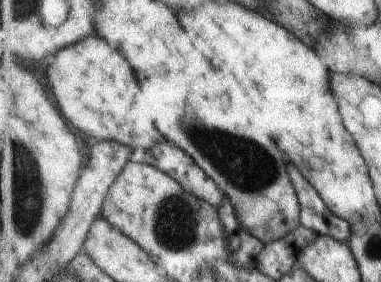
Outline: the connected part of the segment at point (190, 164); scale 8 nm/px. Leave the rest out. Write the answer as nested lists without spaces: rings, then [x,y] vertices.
[[[160,142],[152,150],[137,150],[133,156],[137,163],[147,163],[162,168],[164,172],[176,178],[187,192],[208,200],[216,207],[226,202],[228,194],[222,186],[204,170],[202,166],[183,147],[172,142]]]

